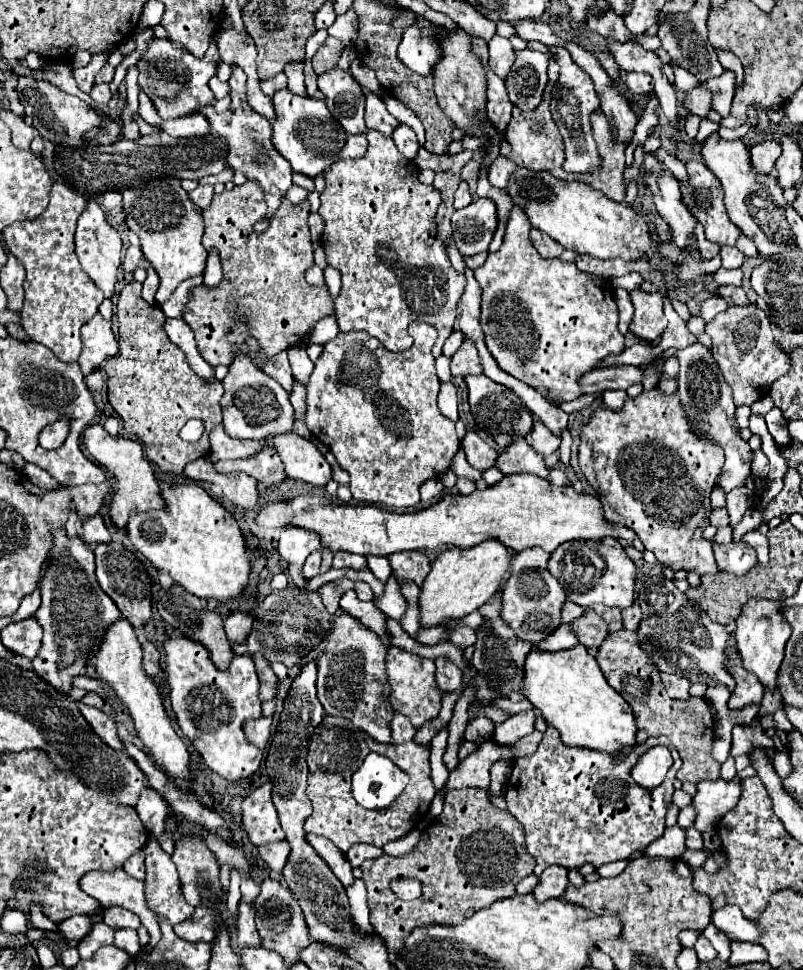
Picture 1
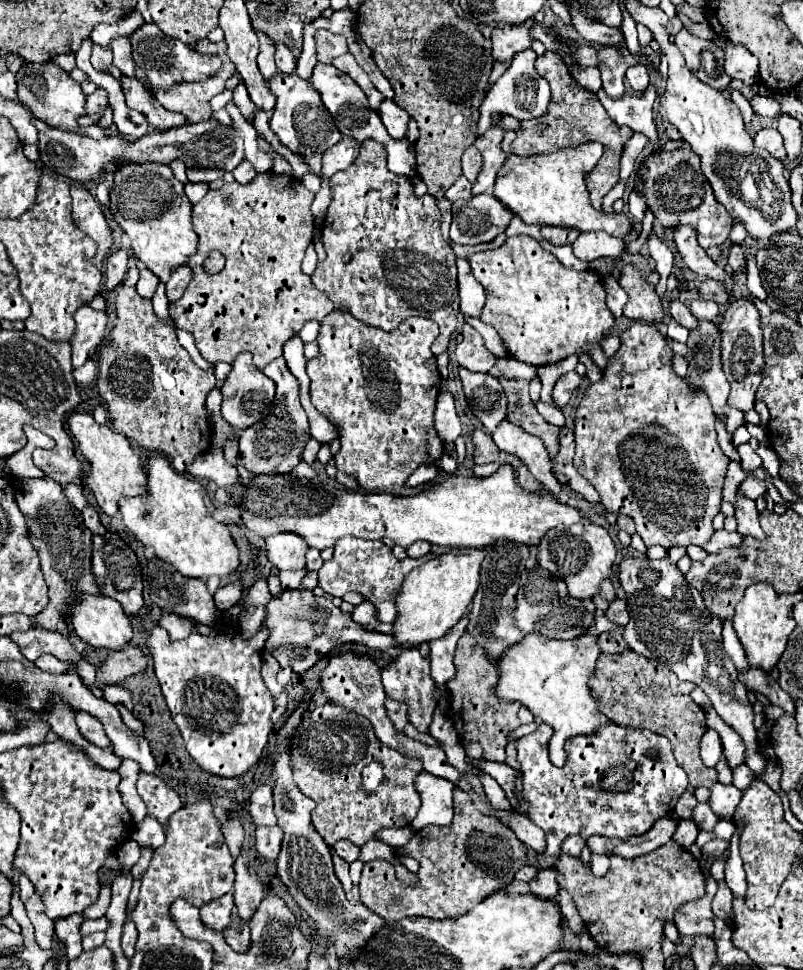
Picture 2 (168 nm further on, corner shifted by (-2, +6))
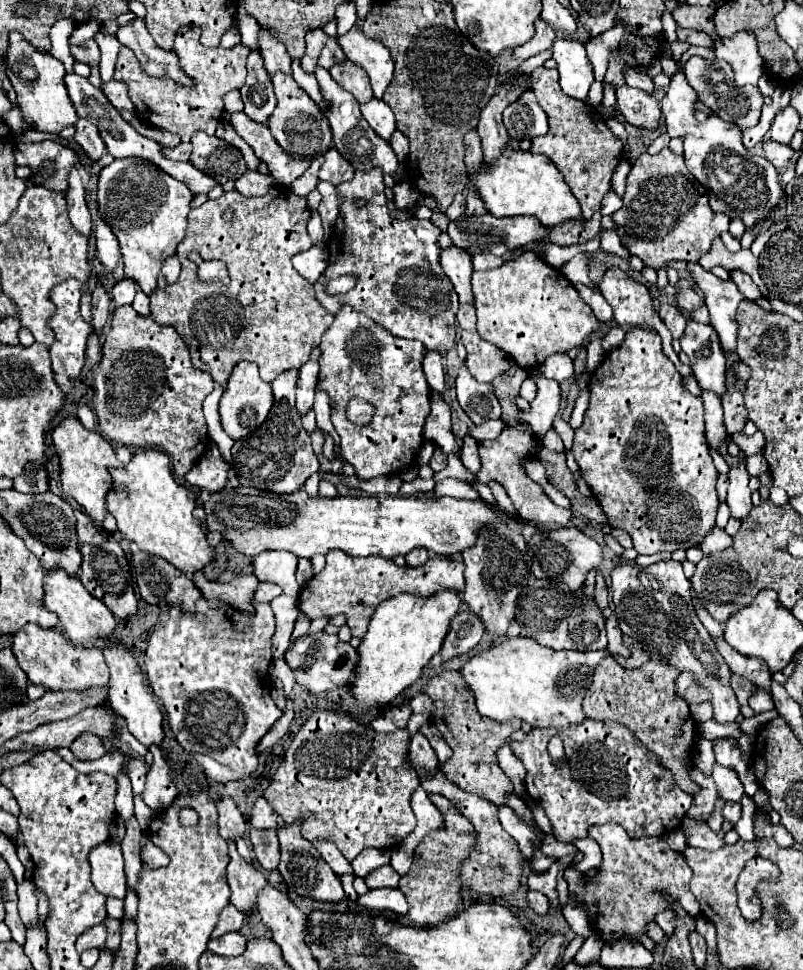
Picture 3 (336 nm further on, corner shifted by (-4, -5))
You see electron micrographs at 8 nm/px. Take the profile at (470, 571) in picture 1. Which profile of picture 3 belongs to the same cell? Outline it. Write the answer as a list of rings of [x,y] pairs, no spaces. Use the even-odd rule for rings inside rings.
[[[438,591],[430,597],[420,597],[412,593],[400,593],[392,599],[386,599],[378,605],[374,619],[370,621],[368,633],[358,647],[362,659],[358,661],[356,681],[352,691],[358,699],[358,705],[374,707],[392,701],[406,687],[416,683],[422,673],[422,667],[442,649],[444,637],[450,631],[454,615],[462,607],[462,597],[458,591]]]

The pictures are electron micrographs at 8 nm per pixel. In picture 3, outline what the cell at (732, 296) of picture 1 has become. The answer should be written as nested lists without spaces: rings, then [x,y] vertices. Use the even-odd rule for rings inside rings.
[[[680,289],[678,291],[678,307],[684,311],[694,311],[704,305],[704,299],[694,289]]]

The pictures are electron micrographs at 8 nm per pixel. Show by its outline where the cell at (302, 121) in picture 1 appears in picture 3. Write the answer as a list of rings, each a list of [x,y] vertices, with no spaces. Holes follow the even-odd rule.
[[[274,75],[274,93],[278,99],[278,105],[274,109],[274,115],[268,119],[268,129],[272,137],[278,141],[278,145],[292,155],[294,159],[318,159],[332,147],[332,129],[328,125],[328,119],[324,117],[322,109],[304,93],[304,89],[294,81],[290,75]]]

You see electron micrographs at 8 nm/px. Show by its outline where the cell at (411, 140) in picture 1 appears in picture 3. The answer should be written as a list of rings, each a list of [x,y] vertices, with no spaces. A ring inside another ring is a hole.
[[[372,99],[370,103],[360,105],[364,119],[370,123],[370,127],[382,137],[382,139],[390,139],[392,133],[396,131],[396,119],[394,113],[390,111],[390,107],[380,101],[380,99]]]

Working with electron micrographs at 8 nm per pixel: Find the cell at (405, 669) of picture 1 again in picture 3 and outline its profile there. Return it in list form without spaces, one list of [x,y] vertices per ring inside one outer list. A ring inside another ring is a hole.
[[[416,731],[412,741],[410,741],[410,751],[408,751],[408,757],[412,759],[414,765],[418,765],[420,769],[426,769],[426,771],[432,771],[438,767],[438,759],[436,759],[436,753],[434,749],[430,747],[428,739]]]

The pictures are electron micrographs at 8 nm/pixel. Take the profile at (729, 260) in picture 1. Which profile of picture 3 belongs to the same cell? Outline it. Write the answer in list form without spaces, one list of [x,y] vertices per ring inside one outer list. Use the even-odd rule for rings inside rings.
[[[740,269],[730,271],[730,279],[736,283],[736,287],[740,289],[740,293],[748,299],[748,301],[756,301],[760,297],[760,291],[756,287],[756,283],[752,281],[752,277]]]

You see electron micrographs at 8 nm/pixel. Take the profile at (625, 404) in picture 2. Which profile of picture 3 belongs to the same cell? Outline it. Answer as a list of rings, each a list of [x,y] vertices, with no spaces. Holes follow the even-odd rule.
[[[632,327],[626,335],[626,341],[612,349],[610,353],[604,355],[602,365],[592,373],[590,383],[590,405],[586,409],[584,421],[582,425],[576,429],[574,435],[574,445],[572,445],[572,455],[576,457],[576,463],[580,465],[582,471],[582,479],[590,485],[592,495],[598,499],[600,507],[604,509],[608,523],[612,527],[624,529],[630,533],[632,541],[634,541],[634,549],[640,555],[654,555],[660,551],[676,551],[676,549],[690,549],[702,543],[702,539],[714,529],[714,519],[716,519],[716,509],[720,505],[718,501],[718,491],[716,491],[716,481],[718,481],[718,471],[714,467],[712,455],[710,455],[710,447],[706,441],[706,433],[704,433],[704,405],[702,405],[702,397],[692,395],[684,385],[682,385],[682,375],[678,373],[678,369],[674,367],[674,363],[662,353],[662,339],[654,329],[646,329],[646,327]]]

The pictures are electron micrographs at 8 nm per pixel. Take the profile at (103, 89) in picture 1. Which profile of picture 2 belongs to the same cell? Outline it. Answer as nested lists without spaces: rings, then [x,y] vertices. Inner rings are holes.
[[[98,88],[94,94],[88,96],[88,100],[86,100],[86,114],[104,116],[106,108],[108,108],[108,94],[102,88]]]

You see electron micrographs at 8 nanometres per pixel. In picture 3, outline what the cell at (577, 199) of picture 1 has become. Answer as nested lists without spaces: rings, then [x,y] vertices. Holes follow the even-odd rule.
[[[506,149],[502,153],[502,157],[496,161],[496,165],[490,169],[490,173],[486,171],[486,167],[482,163],[482,171],[476,175],[468,175],[468,179],[470,179],[470,185],[480,191],[488,213],[492,213],[496,217],[530,215],[530,217],[536,217],[544,227],[556,227],[556,225],[562,225],[564,221],[580,221],[580,223],[586,221],[582,217],[580,201],[574,197],[572,189],[564,181],[564,175],[558,171],[558,167],[550,159],[546,159],[546,155],[534,155],[530,151],[520,151],[520,149],[518,151]]]

